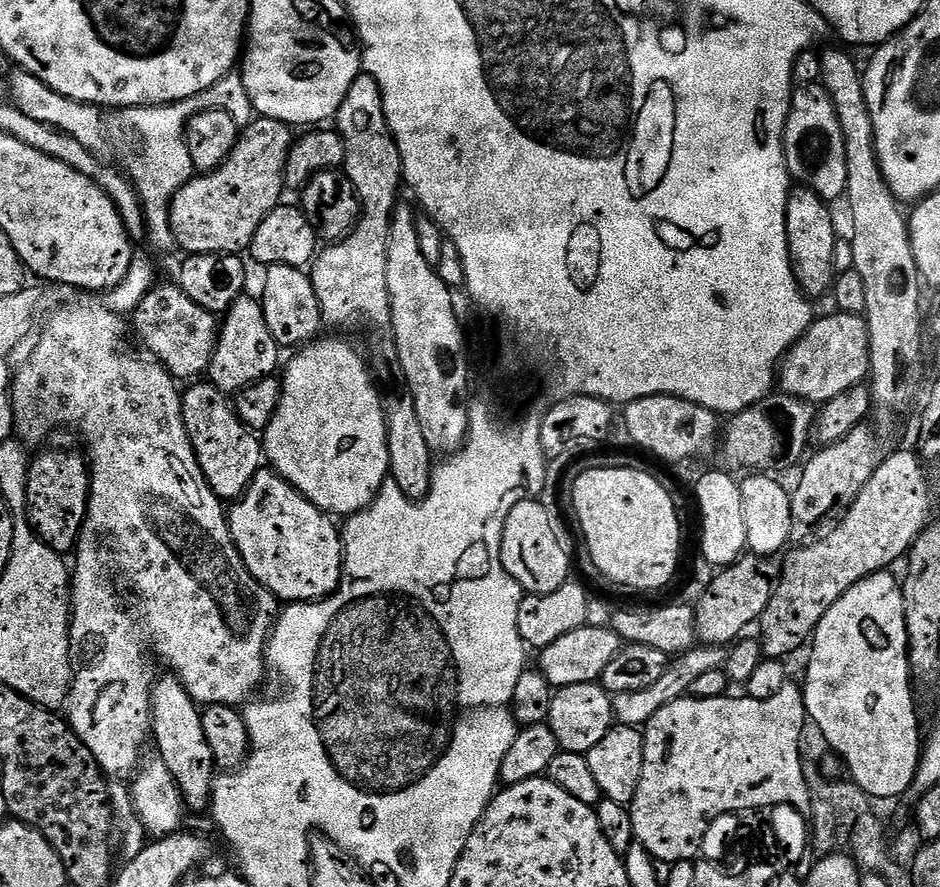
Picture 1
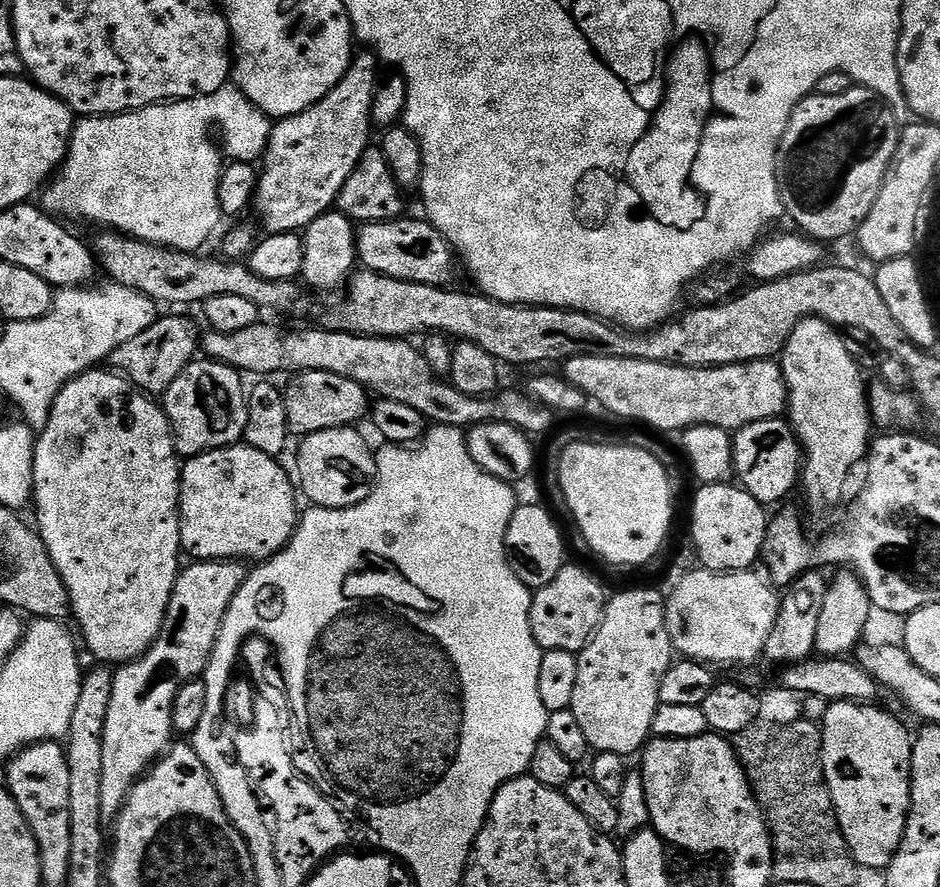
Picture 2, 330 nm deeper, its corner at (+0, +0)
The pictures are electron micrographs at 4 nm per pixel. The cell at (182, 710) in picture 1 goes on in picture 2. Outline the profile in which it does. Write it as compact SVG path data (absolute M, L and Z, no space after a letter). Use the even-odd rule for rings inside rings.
M97 366L82 373L80 376L75 376L75 378L58 394L58 398L50 410L50 422L46 422L44 431L39 433L38 439L34 444L34 455L32 458L32 494L34 497L34 505L36 504L36 521L34 520L34 524L40 533L42 542L46 546L46 550L50 554L50 562L54 562L54 566L58 570L58 574L62 578L66 590L70 594L72 616L74 620L80 623L81 633L79 632L79 635L82 637L82 640L82 635L84 635L84 640L88 643L89 650L100 659L97 661L103 662L108 666L119 666L128 664L131 660L137 660L139 656L144 655L144 653L148 651L149 646L158 638L158 634L162 630L162 622L166 618L166 610L170 606L170 594L174 590L174 582L182 571L182 563L180 564L180 560L182 561L182 549L180 546L180 469L182 467L182 460L176 451L176 439L172 437L172 427L170 426L168 416L164 412L163 407L161 407L151 395L141 392L127 376L116 370L107 370L108 372L103 372L104 370L103 367Z

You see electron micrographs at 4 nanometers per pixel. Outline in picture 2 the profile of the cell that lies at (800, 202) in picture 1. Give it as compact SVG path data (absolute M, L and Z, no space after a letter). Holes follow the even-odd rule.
M813 318L811 320L803 320L798 327L792 331L790 338L786 342L782 353L782 367L784 369L784 380L788 384L788 407L786 409L786 419L791 424L792 430L796 433L797 439L800 441L800 447L803 449L802 461L802 489L808 495L809 500L818 508L832 508L844 496L844 487L848 484L848 475L852 472L852 467L856 463L863 461L868 455L868 445L873 439L874 421L870 415L868 406L868 392L866 384L864 388L865 373L856 364L854 358L850 358L850 353L845 349L844 337L839 331L825 320Z

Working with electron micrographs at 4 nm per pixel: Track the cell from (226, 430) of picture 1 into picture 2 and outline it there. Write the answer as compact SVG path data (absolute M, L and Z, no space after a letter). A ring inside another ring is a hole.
M197 358L174 378L170 390L162 397L162 407L176 439L181 457L197 456L210 450L228 448L243 441L248 425L248 397L241 373L219 360Z

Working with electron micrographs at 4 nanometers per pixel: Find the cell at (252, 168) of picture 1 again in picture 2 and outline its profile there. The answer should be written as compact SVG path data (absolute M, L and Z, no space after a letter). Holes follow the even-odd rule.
M357 55L353 59L348 73L341 78L338 86L326 94L308 111L277 119L272 124L272 133L268 135L268 147L264 150L260 181L256 187L254 201L255 211L264 215L264 232L294 232L308 228L323 212L329 211L340 197L342 186L346 186L346 178L354 174L362 154L370 147L368 135L374 131L372 123L372 107L374 94L378 87L378 75L375 68L378 60L375 55Z

